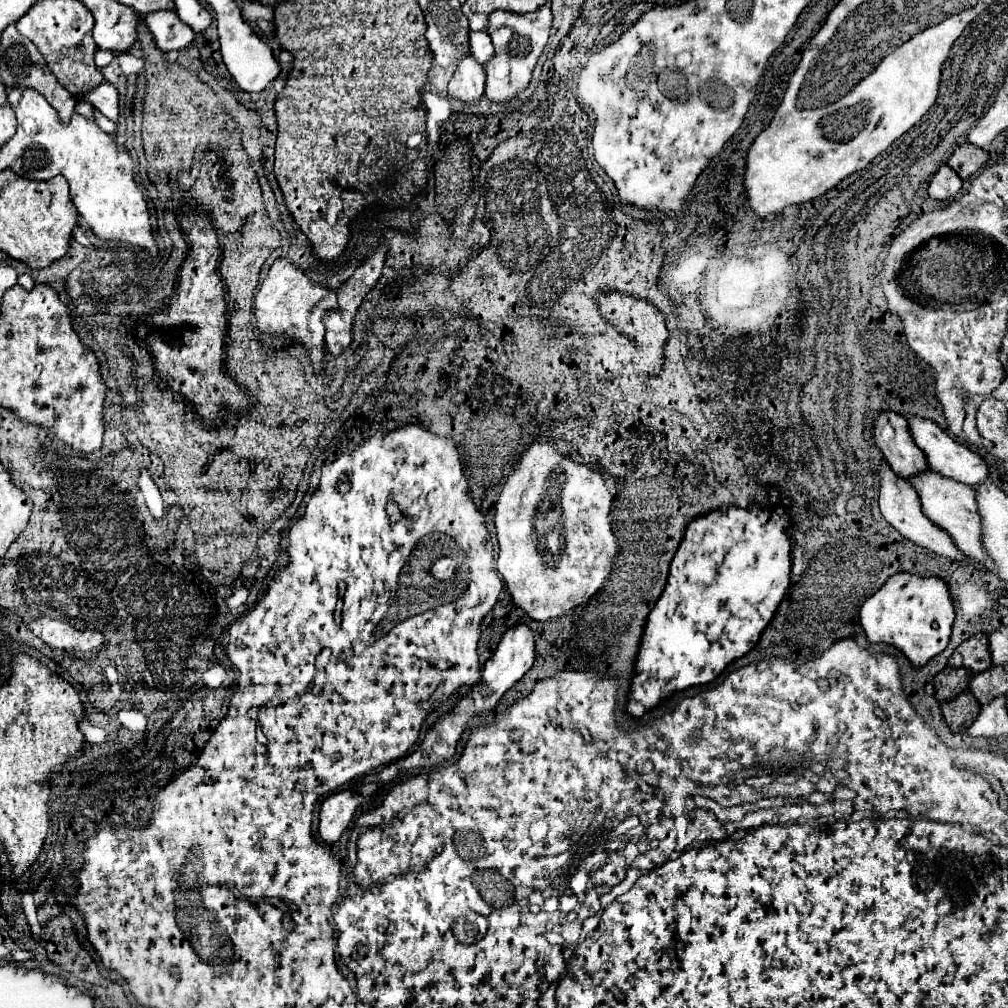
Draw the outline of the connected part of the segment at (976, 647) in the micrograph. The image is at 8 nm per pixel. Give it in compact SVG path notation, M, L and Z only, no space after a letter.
M977 633L973 639L961 643L955 653L949 657L951 667L965 667L975 673L987 671L991 667L991 657L989 657L989 647L987 647L987 635Z

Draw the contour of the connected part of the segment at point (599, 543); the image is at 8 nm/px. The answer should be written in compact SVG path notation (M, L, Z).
M539 437L521 455L495 505L495 531L499 541L497 571L503 575L513 603L531 619L547 621L561 617L593 595L593 565L609 565L617 553L617 539L609 519L611 499L605 479L597 471L559 455L547 437Z

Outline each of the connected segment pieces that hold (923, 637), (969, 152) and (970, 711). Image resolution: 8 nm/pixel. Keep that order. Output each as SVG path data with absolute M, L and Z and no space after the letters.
M903 573L889 579L871 599L863 603L861 627L869 643L893 645L913 667L923 667L947 647L953 615L953 599L941 579L919 579L919 575Z
M963 143L947 161L947 165L957 171L961 179L969 179L973 173L977 173L989 159L989 153L985 149L979 149L971 143Z
M963 691L961 695L957 695L955 699L941 703L941 713L945 723L949 725L949 729L953 733L963 733L967 731L967 727L975 721L975 717L979 715L981 705L973 699L971 691Z

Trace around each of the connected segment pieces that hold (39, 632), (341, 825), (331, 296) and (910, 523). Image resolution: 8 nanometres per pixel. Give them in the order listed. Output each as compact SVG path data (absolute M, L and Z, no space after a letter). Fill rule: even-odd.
M41 615L37 619L29 621L29 629L49 647L71 651L71 653L85 653L91 649L97 649L103 645L105 637L101 631L79 631L63 621L57 621L53 617Z
M339 791L327 797L321 805L321 821L319 821L319 837L325 843L335 843L351 823L355 809L363 804L365 798L360 793Z
M277 259L271 265L269 275L263 281L263 285L255 297L257 331L265 333L265 335L275 335L275 337L291 337L295 343L301 343L309 353L309 361L313 365L313 371L323 373L323 369L325 369L323 315L327 311L335 311L335 309L339 309L335 291L311 283L311 279L289 259Z
M881 461L879 477L881 477L881 483L879 483L879 511L881 511L881 515L885 517L885 521L893 529L897 529L909 541L913 541L913 543L917 543L921 547L927 547L927 549L943 555L943 557L949 557L949 559L967 559L965 555L959 555L959 551L955 551L955 545L951 545L951 539L947 539L947 535L943 535L943 531L939 531L939 527L935 527L923 515L923 511L919 507L919 495L915 495L915 489L903 477L895 475L885 461Z

